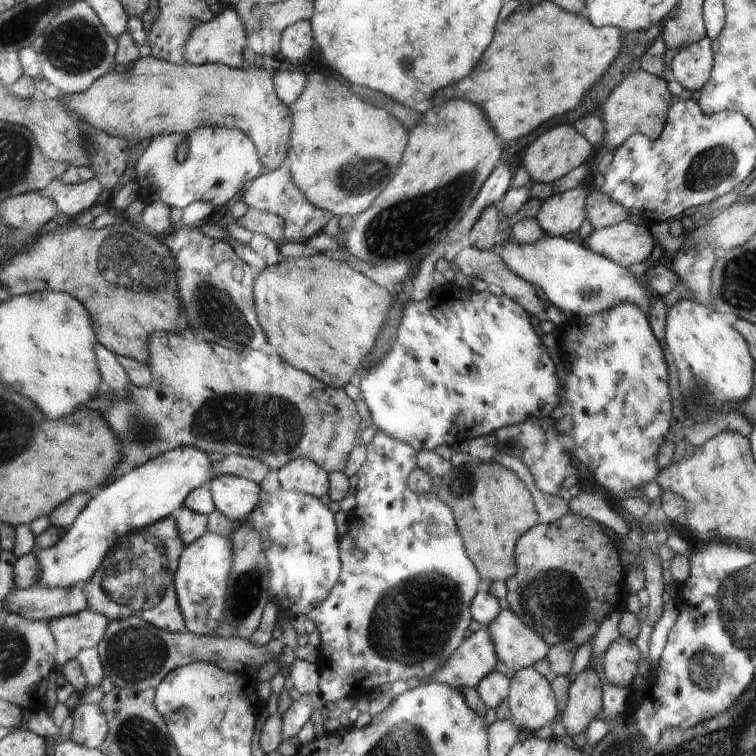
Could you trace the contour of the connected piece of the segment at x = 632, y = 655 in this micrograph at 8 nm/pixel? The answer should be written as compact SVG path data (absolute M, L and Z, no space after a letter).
M620 635L602 656L605 675L614 686L628 687L638 672L640 650L635 641Z

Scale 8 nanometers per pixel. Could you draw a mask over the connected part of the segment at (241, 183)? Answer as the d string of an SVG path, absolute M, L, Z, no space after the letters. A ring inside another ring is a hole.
M200 127L185 134L154 137L138 159L133 172L138 183L138 198L145 204L165 202L170 208L186 208L194 201L211 202L218 210L252 182L262 166L250 136L239 128ZM178 148L186 148L184 160L178 160Z

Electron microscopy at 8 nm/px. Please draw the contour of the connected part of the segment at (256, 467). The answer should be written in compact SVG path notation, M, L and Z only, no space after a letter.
M226 455L221 462L214 462L214 476L226 473L251 479L252 482L260 483L268 474L270 467L252 457L242 455Z

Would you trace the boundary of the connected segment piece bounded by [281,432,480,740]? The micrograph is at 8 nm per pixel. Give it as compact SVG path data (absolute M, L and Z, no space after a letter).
M378 432L372 438L372 441L366 446L367 455L364 464L357 472L358 485L356 487L355 500L356 506L351 514L348 530L341 535L340 554L343 561L343 576L340 577L338 584L331 590L327 600L315 606L307 615L315 624L315 628L320 633L320 645L317 650L317 660L315 664L319 670L319 681L315 694L295 696L294 702L281 716L282 719L282 738L289 739L291 736L297 736L298 732L304 724L308 722L308 716L322 708L322 702L336 702L340 698L358 698L367 696L370 690L375 690L378 686L384 688L384 684L392 684L396 680L410 680L410 678L419 678L424 681L429 680L434 672L443 668L448 660L455 654L455 650L463 644L464 632L472 622L471 602L478 594L478 582L480 576L474 568L474 564L470 562L467 552L464 552L464 544L460 534L456 532L456 524L454 524L454 516L452 516L452 508L448 506L438 495L427 493L426 495L416 494L415 491L408 486L411 473L416 469L416 449L408 443L398 439L390 438L387 434Z

